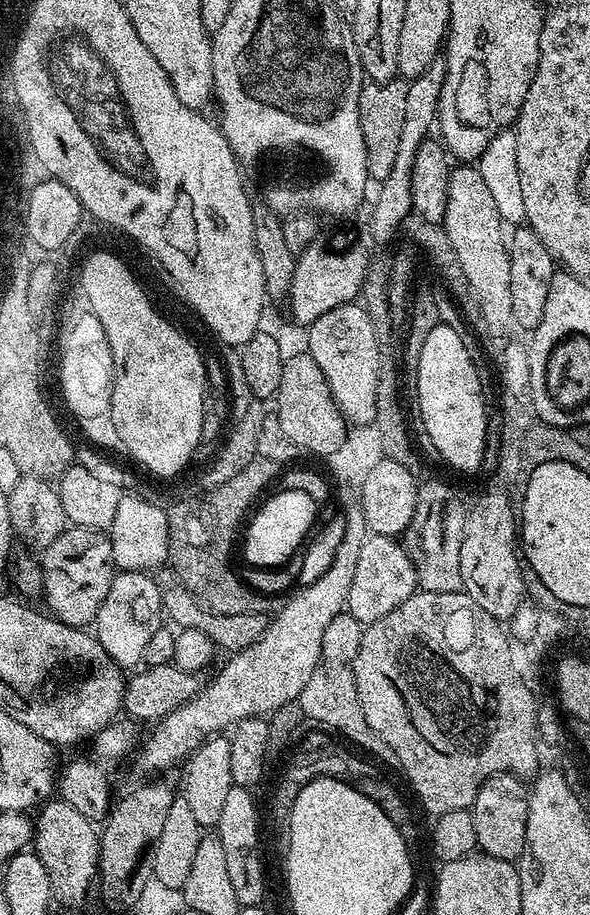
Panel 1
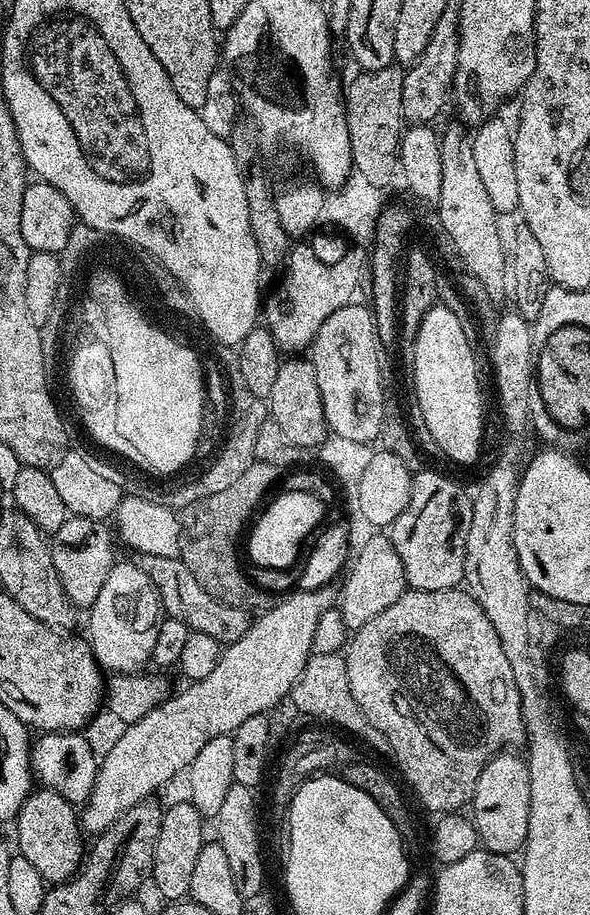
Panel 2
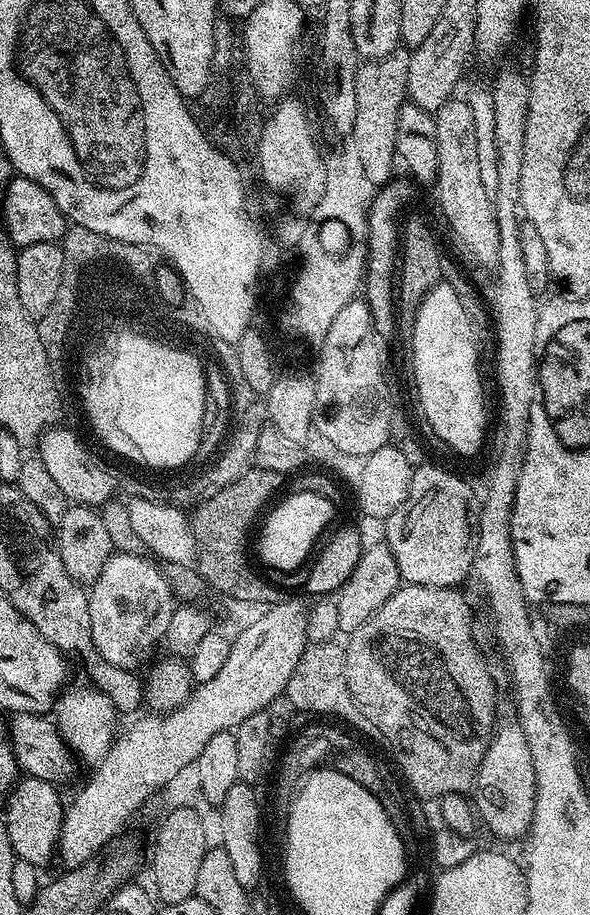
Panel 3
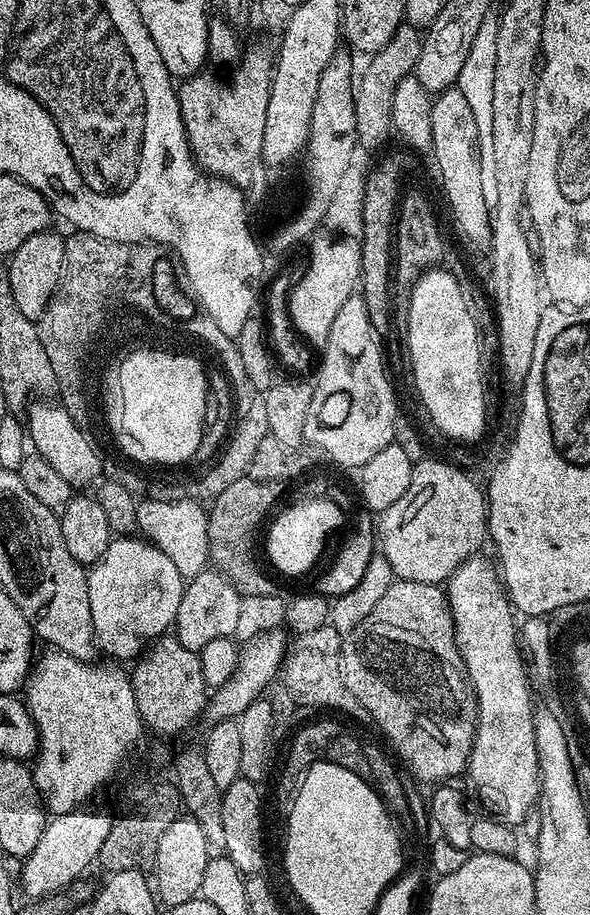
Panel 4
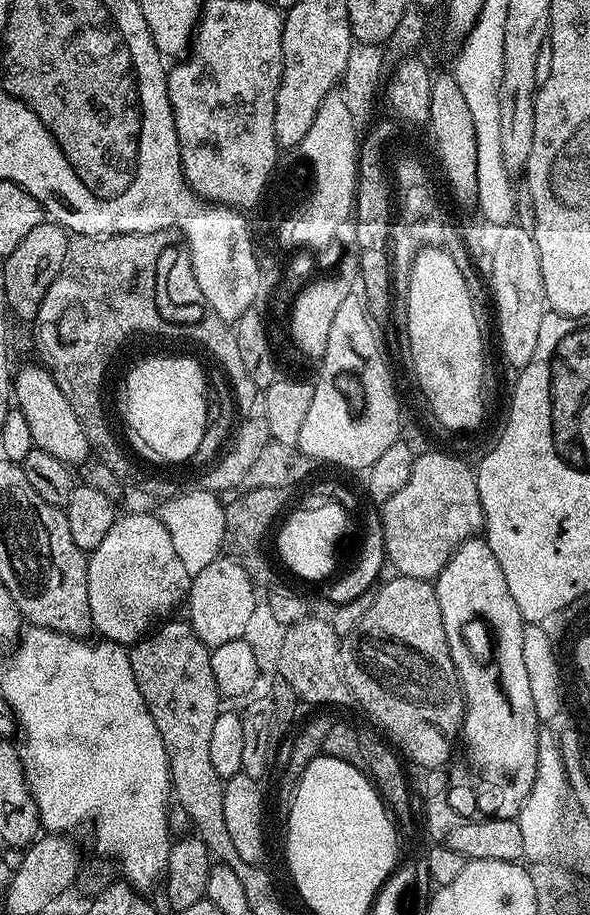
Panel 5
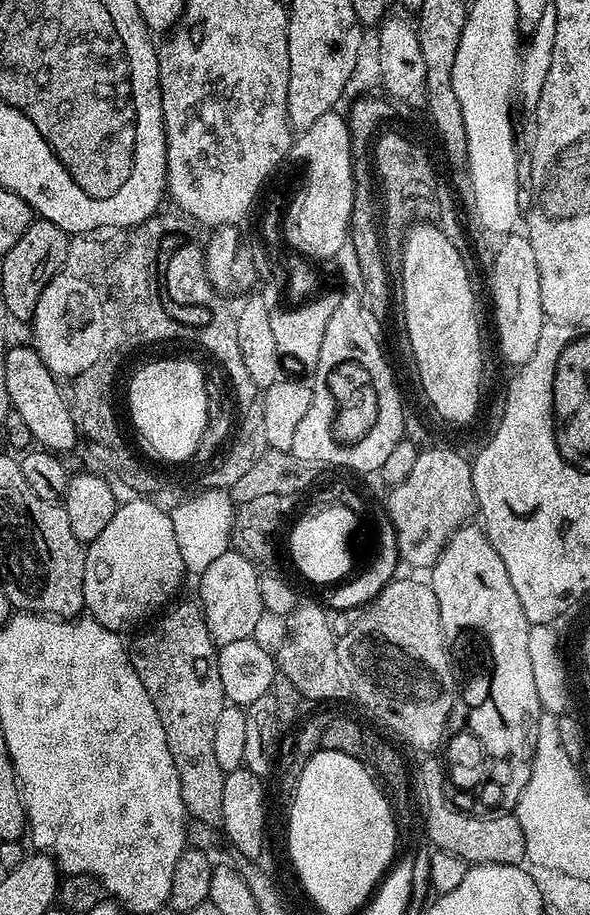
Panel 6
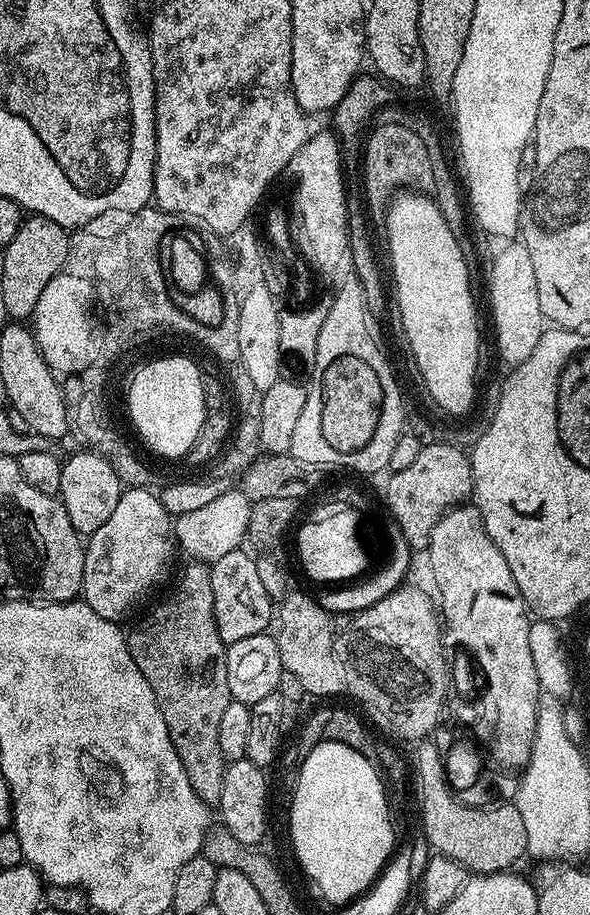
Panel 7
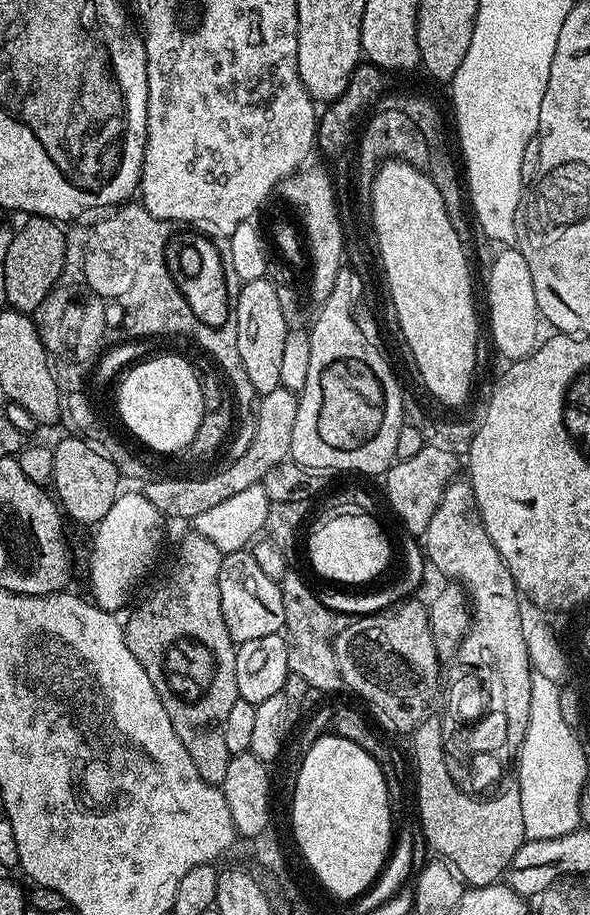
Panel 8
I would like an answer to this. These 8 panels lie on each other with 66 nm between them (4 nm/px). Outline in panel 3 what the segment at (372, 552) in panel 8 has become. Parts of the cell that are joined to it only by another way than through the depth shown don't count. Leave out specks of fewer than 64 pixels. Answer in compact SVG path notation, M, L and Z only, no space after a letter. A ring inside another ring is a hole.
M295 490L289 492L289 496L285 500L277 499L267 509L266 515L263 517L264 525L262 525L263 520L259 525L259 528L261 527L260 560L272 568L277 568L280 572L292 572L295 568L300 567L303 569L309 563L318 541L329 531L330 525L333 523L333 521L331 522L332 510L334 510L332 502L316 493Z

